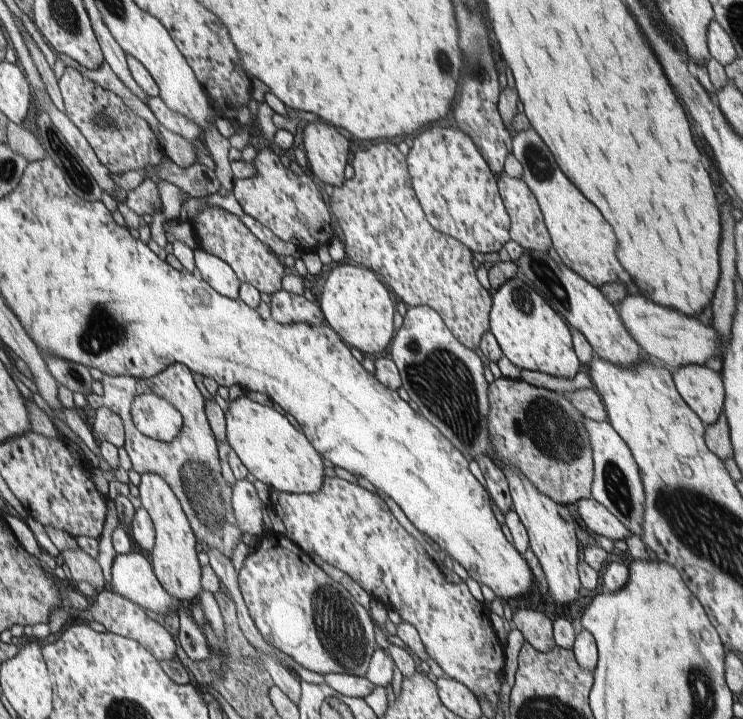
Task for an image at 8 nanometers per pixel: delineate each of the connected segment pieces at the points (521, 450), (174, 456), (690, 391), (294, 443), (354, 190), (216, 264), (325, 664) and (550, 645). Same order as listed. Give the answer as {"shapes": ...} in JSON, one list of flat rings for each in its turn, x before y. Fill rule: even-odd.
{"shapes":[[[508,377,496,379,495,382,490,384,490,390,491,407,493,408,493,412,490,413,489,416,489,430,490,440,493,442,493,447,495,448,495,458,492,460,496,462,496,466,501,468,502,465,514,465,530,479,530,482,533,482,538,487,538,490,541,490,545,495,549,495,550,498,554,498,562,505,570,505,576,508,577,502,581,501,580,498,589,499,592,496,592,486,595,478,593,447,591,446,589,432,585,427,584,420,586,417,572,404,572,402,570,402,570,400,568,400,568,397,564,393,543,389,542,387,531,385,526,381,509,379],[532,450,538,450,538,462,534,462,534,460,532,460,532,456,530,456,530,452,532,452]],[[183,364,170,365,158,373,156,377,137,379,132,377,115,377,104,374,101,381,104,388,102,396,90,393,86,400,94,410,100,407,109,408,115,412,123,422,125,430,124,448,130,457,133,469,142,474,151,472,159,474,174,490,178,490,178,498,182,498,182,506,189,517,190,526,205,549,213,547,218,549,229,559,232,551,238,546,238,541,243,539,241,530,237,526,237,518,233,510,232,486,224,482,220,474,220,458,218,448,209,420,204,414,204,398,192,379,192,371],[154,393,166,399,172,406,181,411,184,419,184,428,178,436,166,442,155,442,150,437,142,434,134,423,131,414,133,402,143,394],[232,514,232,516,228,516]],[[686,365,674,372,674,382,704,425,711,425,724,412,723,378,706,365]],[[246,395,228,401,228,404,229,407,225,412,225,440,241,458,252,476,264,482,270,490,276,489,285,493,316,493,323,488,325,478,322,458,318,456,317,449,312,448,313,443,306,440,303,432,296,432,296,428,290,424,286,416,282,416,274,408,252,401]],[[380,142,368,150,354,154,352,161,354,176,344,185,334,187,330,197,330,208,337,218,340,237,345,254,350,262,364,264,375,270,386,281,407,307,428,305,445,319,453,334,470,350,476,350,486,332,490,331,490,308,493,298,476,278,472,264,472,252,465,243,436,230,426,218,423,206,413,189,411,174,408,174,407,158,392,142]],[[202,249,193,250,196,273,221,295,231,299,240,297,241,279,224,259]],[[265,531,259,538,237,574,239,587,260,634,268,644,288,654,294,662,312,672,327,675,328,673,346,673,365,677,374,648,374,626,372,620,349,590,339,582,334,582,322,567,312,560,297,543,286,535]],[[522,608,513,612,513,623,536,650,547,653,556,646,553,622,544,613]]]}

